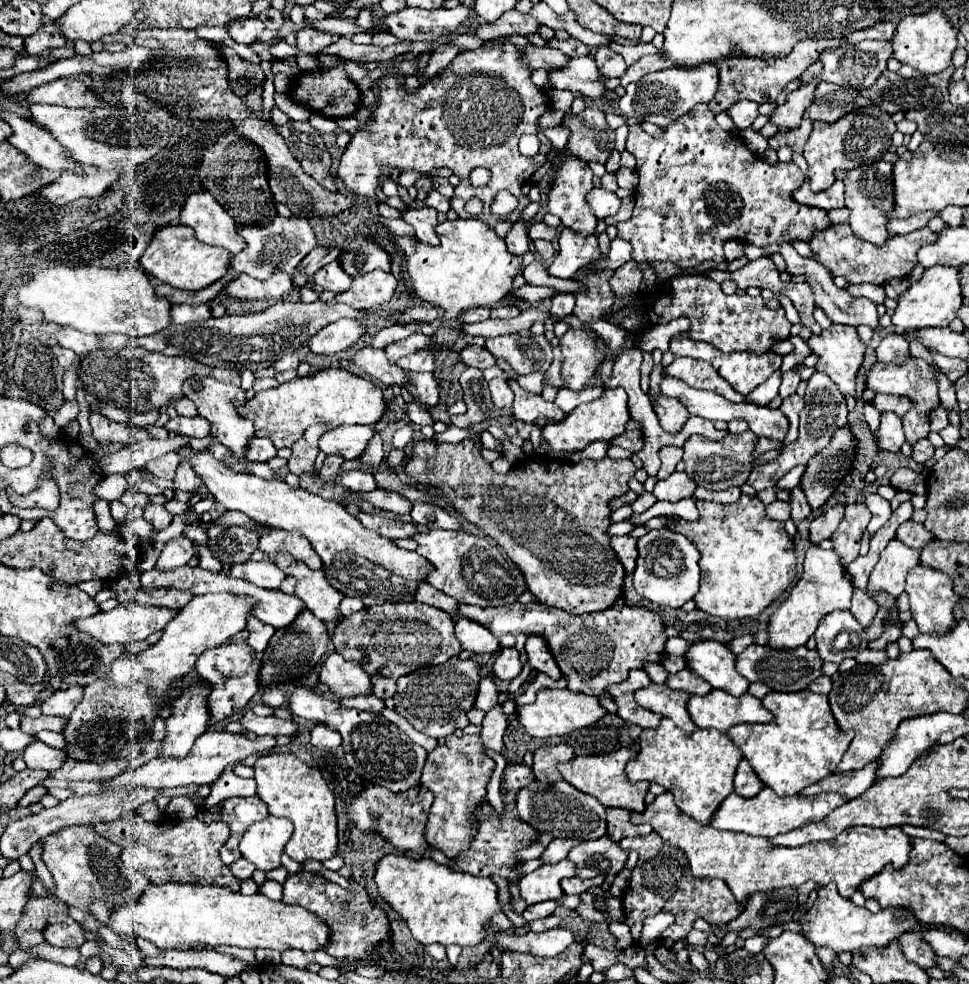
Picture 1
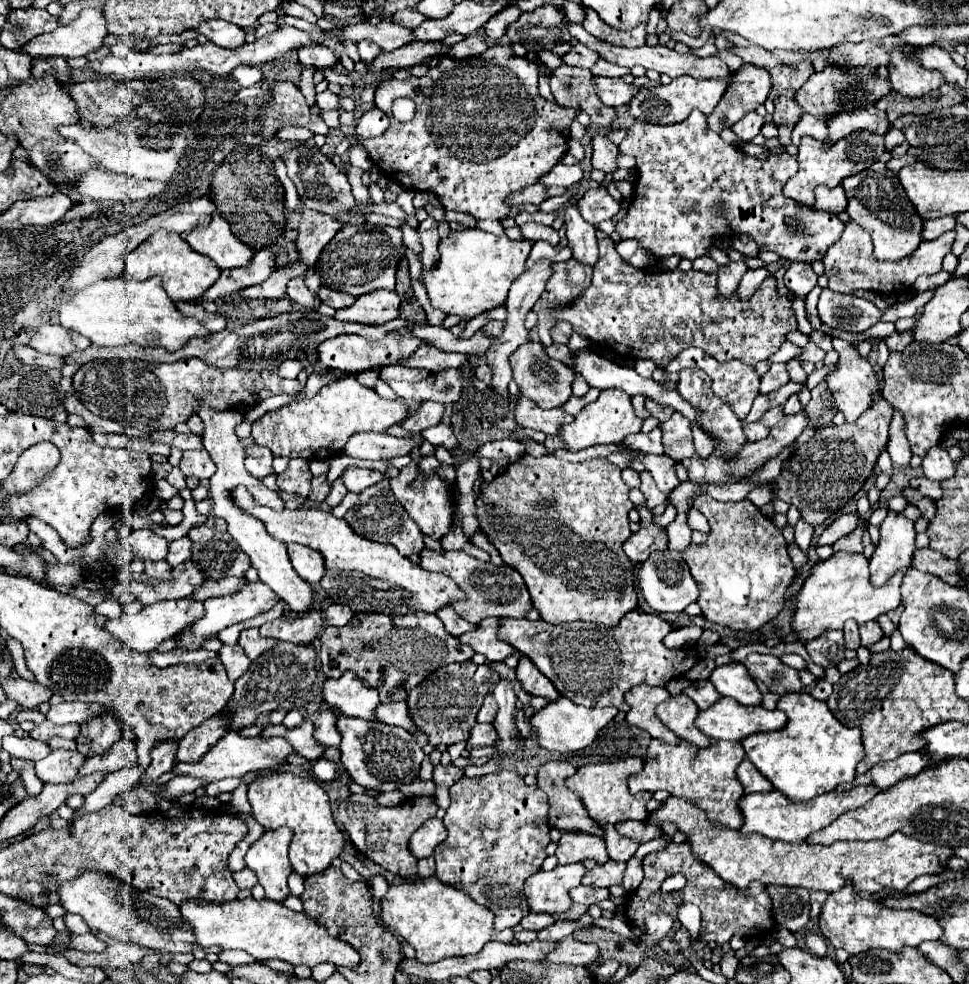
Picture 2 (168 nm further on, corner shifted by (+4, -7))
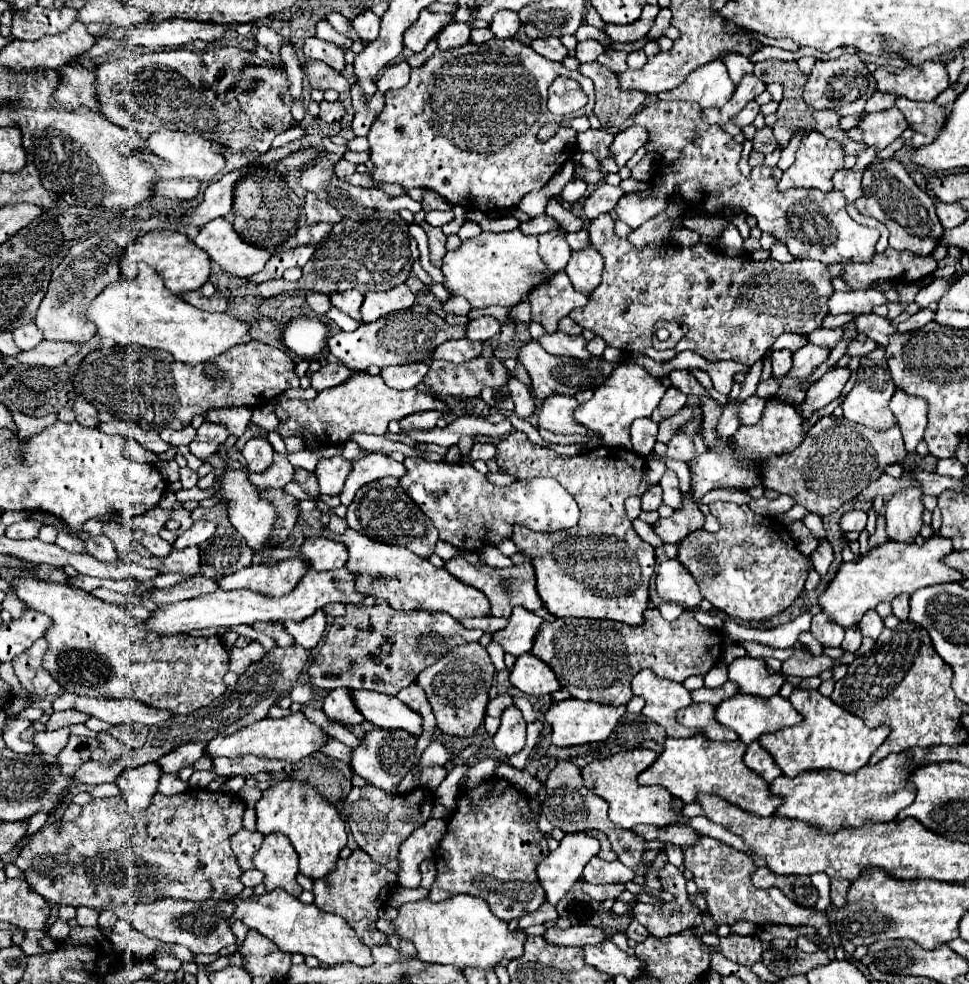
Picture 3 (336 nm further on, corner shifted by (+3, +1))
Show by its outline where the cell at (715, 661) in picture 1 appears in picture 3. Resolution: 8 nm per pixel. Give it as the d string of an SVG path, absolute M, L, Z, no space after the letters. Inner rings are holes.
M740 657L728 665L728 679L738 683L740 693L756 697L772 697L780 691L786 677L784 673L768 673L764 659Z

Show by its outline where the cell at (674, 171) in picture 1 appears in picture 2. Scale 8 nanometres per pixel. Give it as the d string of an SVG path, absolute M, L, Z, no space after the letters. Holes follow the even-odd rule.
M693 111L685 121L673 125L651 125L635 123L629 135L621 141L619 151L623 155L633 155L637 159L637 181L635 195L625 213L625 217L615 225L621 239L635 239L639 245L651 253L653 259L661 261L671 255L695 261L709 253L717 237L737 237L741 233L749 235L761 251L775 251L779 257L789 261L811 263L821 259L827 249L841 237L843 223L835 213L813 211L783 193L783 185L797 171L797 159L789 153L769 155L765 159L755 159L743 153L735 145L727 145L719 133L709 131L707 117L701 111Z

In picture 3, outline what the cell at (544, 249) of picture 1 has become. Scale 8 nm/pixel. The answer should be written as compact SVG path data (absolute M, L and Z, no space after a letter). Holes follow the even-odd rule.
M585 229L567 233L566 240L572 251L580 250L582 247L588 247L588 245L590 245L589 234Z

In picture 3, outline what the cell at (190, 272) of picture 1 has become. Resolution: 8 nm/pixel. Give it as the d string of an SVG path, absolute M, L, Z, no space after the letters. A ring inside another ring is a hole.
M168 229L150 231L136 239L134 243L130 243L120 259L122 275L126 279L134 279L140 271L140 263L146 263L152 269L156 269L156 273L164 277L164 285L176 295L182 295L186 291L198 291L208 281L210 275L210 257L206 255L206 251L196 247L186 235Z

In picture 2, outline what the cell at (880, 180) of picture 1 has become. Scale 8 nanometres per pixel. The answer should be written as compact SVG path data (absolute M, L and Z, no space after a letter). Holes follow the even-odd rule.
M877 161L871 165L871 171L861 171L853 177L843 179L841 187L845 189L849 201L847 213L851 221L855 221L871 235L875 247L873 253L879 261L897 261L917 249L917 245L921 243L919 233L923 227L923 219L913 211L913 205L909 203L899 179L885 167L885 163Z

